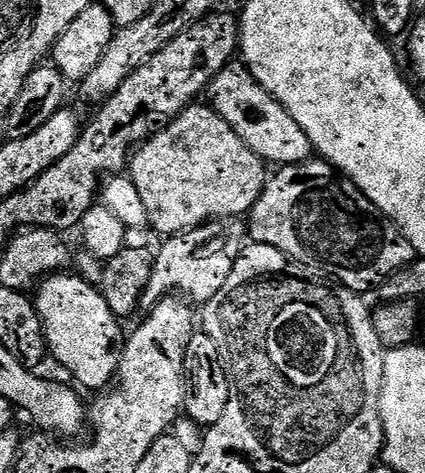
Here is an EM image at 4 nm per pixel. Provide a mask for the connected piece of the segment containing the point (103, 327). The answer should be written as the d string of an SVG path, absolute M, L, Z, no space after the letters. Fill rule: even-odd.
M53 274L39 281L34 292L36 313L44 327L51 359L56 359L82 387L104 390L120 369L121 321L106 306L99 287L86 283L78 274L68 275Z

